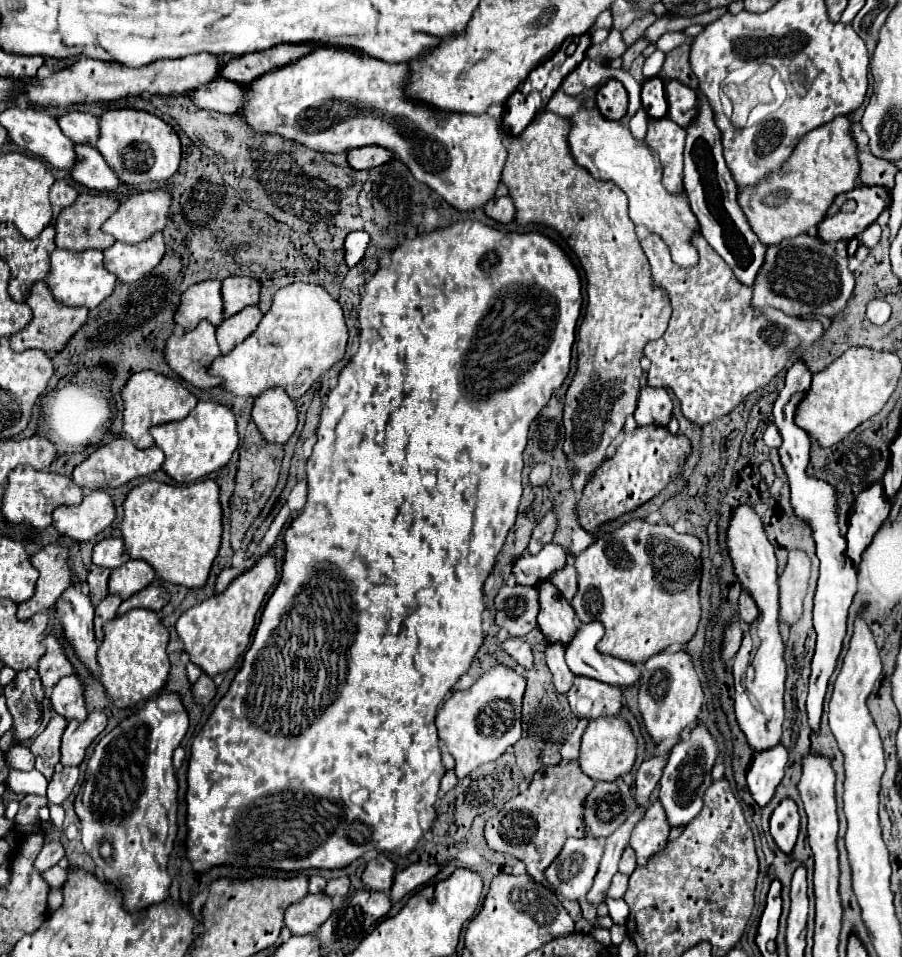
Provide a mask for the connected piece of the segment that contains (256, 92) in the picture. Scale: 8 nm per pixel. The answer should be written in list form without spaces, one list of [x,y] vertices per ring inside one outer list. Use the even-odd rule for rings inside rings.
[[[277,45],[265,53],[255,51],[229,59],[219,67],[219,77],[249,83],[241,119],[255,133],[281,135],[321,153],[365,145],[385,147],[409,167],[417,181],[431,187],[457,211],[479,209],[495,197],[507,157],[499,121],[487,113],[479,117],[443,113],[403,99],[407,63],[375,61],[347,49]]]

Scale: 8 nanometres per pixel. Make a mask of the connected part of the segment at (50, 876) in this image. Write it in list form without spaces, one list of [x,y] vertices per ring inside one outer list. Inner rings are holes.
[[[51,867],[49,871],[45,871],[45,881],[49,883],[51,889],[61,889],[67,881],[67,871],[61,869],[61,867]]]

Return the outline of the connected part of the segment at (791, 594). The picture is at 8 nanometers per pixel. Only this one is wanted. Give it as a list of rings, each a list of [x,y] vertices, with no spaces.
[[[791,551],[789,561],[779,577],[779,619],[793,625],[803,613],[803,597],[811,573],[811,559],[803,551]]]

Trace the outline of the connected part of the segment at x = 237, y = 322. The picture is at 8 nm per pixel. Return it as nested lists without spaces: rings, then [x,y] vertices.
[[[247,307],[243,311],[239,311],[237,315],[225,319],[219,327],[217,327],[217,343],[223,355],[227,355],[235,345],[243,343],[259,325],[263,313],[259,311],[259,307]]]

